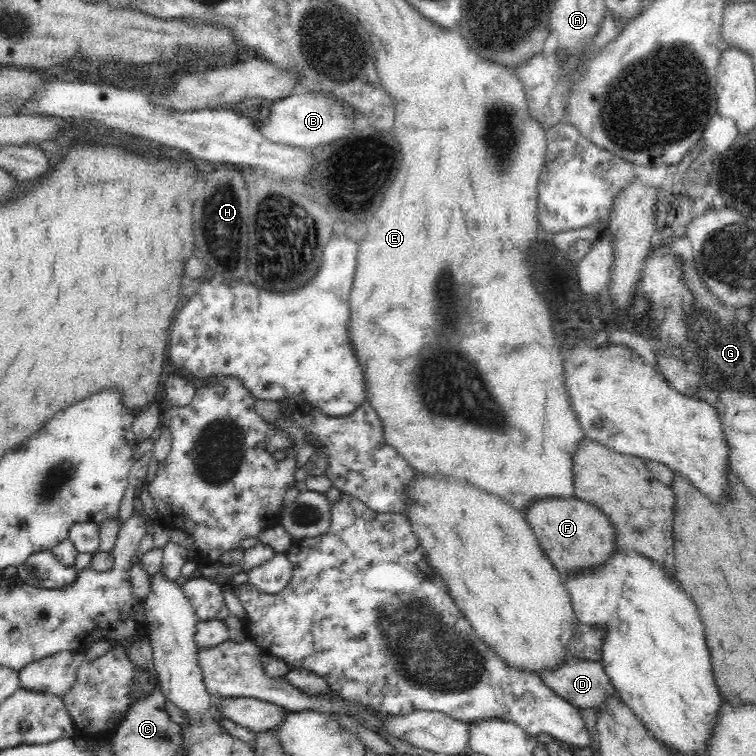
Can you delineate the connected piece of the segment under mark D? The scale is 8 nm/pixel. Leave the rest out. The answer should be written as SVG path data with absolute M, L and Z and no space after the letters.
M568 656L554 671L543 671L538 674L544 685L550 688L559 698L566 700L574 707L598 708L605 704L605 699L615 695L610 679L601 666L600 661L588 662Z

